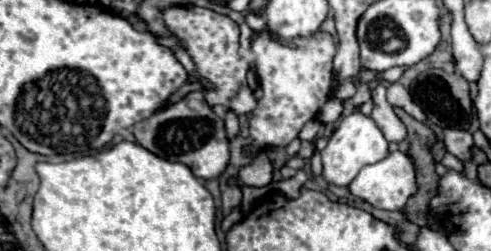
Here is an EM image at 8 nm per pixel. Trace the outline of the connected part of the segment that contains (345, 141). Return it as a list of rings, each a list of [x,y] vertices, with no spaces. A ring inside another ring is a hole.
[[[355,78],[355,86],[357,88],[356,94],[348,99],[351,100],[351,104],[345,104],[347,100],[343,101],[345,118],[341,118],[335,134],[329,138],[327,146],[321,150],[321,160],[323,160],[323,178],[329,182],[329,184],[335,184],[335,186],[347,186],[363,166],[367,164],[375,164],[379,160],[383,160],[387,154],[389,154],[389,142],[385,140],[383,132],[377,128],[377,124],[371,120],[369,113],[371,113],[371,107],[374,103],[370,96],[371,83],[361,82],[359,78]]]

